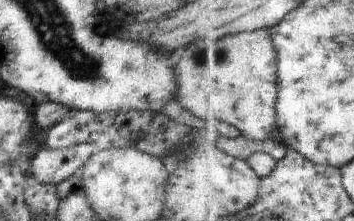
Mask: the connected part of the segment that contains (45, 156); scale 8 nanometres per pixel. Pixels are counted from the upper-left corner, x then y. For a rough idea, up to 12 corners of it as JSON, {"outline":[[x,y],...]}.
{"outline":[[40,147],[27,173],[58,186],[77,174],[99,149]]}

